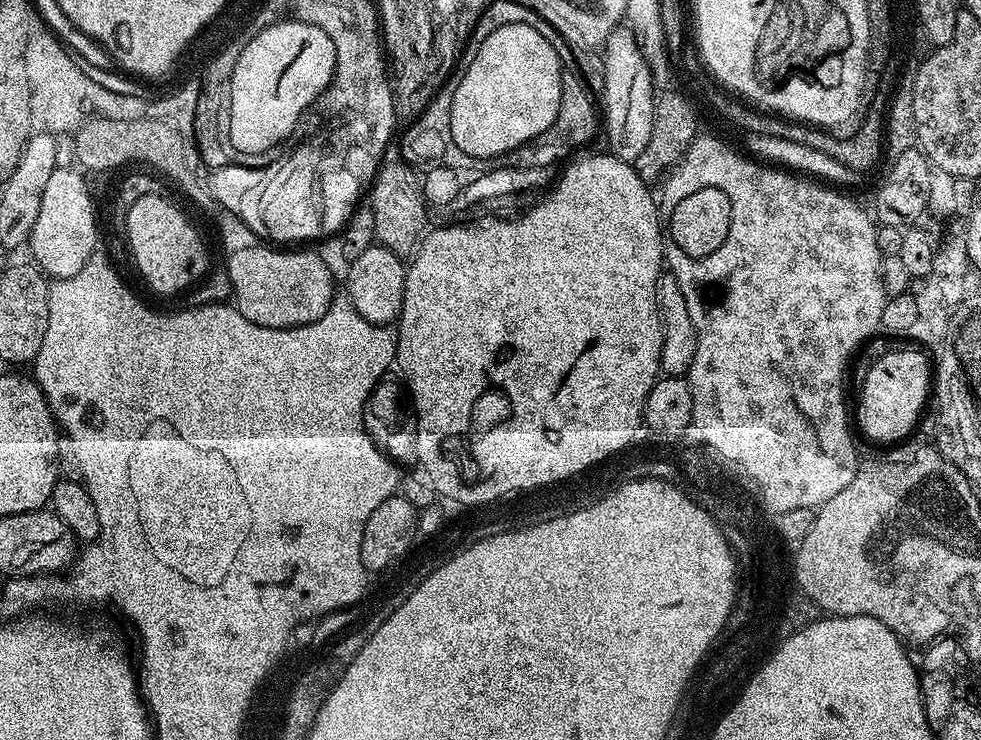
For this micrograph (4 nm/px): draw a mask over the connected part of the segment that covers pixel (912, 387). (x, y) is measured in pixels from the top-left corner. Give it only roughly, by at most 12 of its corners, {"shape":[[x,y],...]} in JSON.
{"shape":[[893,347],[859,381],[855,423],[887,446],[930,400],[929,357]]}

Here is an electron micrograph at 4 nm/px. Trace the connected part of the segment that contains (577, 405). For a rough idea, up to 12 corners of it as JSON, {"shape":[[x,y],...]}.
{"shape":[[572,163],[436,228],[397,369],[441,497],[633,437],[662,354],[657,197]]}

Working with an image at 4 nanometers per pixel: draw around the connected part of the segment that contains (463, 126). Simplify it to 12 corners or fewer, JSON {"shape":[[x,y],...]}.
{"shape":[[519,22],[467,61],[450,126],[495,154],[558,114],[562,63]]}

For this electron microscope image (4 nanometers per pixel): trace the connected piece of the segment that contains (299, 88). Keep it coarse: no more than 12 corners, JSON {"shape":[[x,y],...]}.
{"shape":[[266,26],[230,82],[230,142],[263,156],[335,74],[325,30]]}

